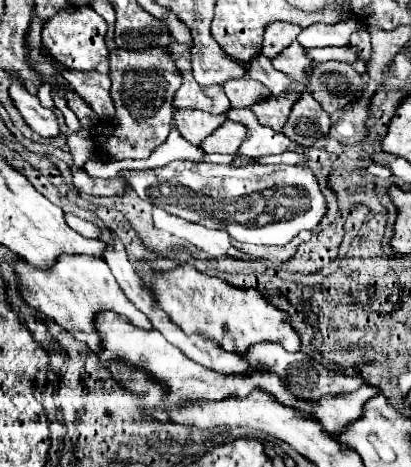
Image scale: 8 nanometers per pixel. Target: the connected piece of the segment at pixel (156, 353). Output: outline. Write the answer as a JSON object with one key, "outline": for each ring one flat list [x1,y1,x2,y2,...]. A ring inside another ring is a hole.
{"outline":[[101,313,99,317,99,329,103,333,103,353,99,355,99,365,107,367,107,361,111,357,121,357,131,365,145,367,149,373,155,375,157,381,163,381,169,385,173,393,173,401,181,403,185,399,203,399,213,401,229,395,245,395,253,387,261,387,273,397,277,397,281,403,289,401,289,405,301,405,299,401,293,401,289,393,285,393,285,385,273,377,273,373,253,373,253,375,223,375,213,369,207,369,195,361,191,361,181,349,171,345,159,331,141,331,133,325,127,325,123,317,117,317,117,313]]}

